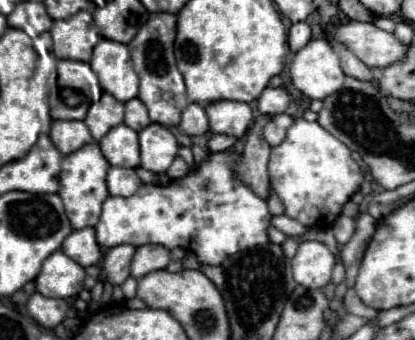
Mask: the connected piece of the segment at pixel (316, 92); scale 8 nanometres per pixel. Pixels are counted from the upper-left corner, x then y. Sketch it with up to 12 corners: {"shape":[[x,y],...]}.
{"shape":[[312,39],[294,55],[290,77],[310,99],[342,87],[330,43]]}

